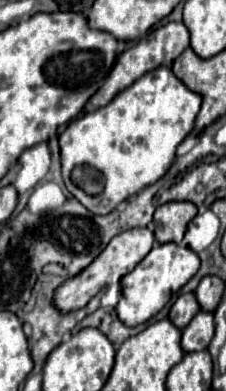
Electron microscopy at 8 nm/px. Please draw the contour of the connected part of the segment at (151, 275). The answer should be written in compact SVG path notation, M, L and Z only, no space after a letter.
M174 242L156 244L146 254L146 258L130 274L122 278L122 298L116 306L118 318L126 326L146 324L198 272L198 262L200 262L198 254L194 254L194 250L190 250L188 246L180 246Z

